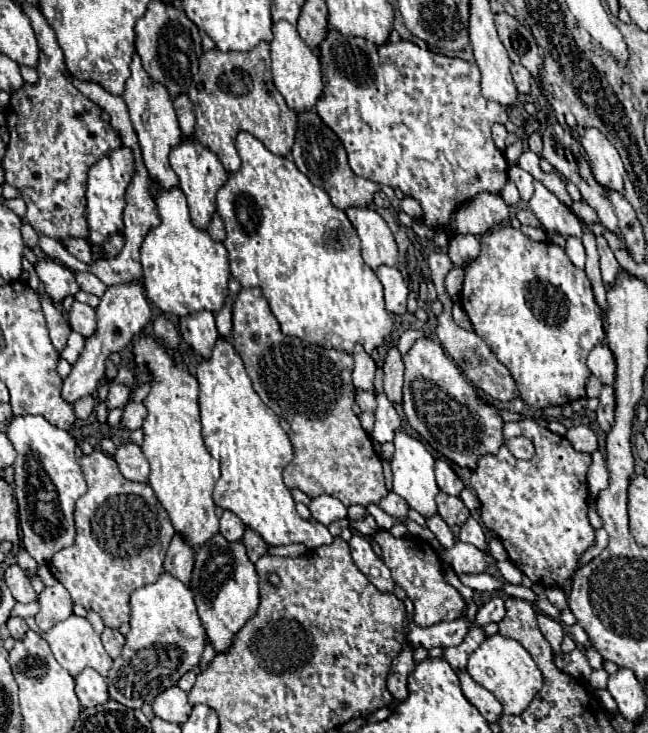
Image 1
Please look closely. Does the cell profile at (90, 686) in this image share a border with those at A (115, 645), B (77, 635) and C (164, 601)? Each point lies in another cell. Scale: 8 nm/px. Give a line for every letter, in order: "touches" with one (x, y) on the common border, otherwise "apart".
A: apart
B: touches (94, 669)
C: touches (107, 687)

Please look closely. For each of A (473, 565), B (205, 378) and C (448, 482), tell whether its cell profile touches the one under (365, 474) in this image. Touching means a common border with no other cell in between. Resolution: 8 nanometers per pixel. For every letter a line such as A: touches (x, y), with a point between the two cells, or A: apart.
A: apart
B: touches (251, 381)
C: apart

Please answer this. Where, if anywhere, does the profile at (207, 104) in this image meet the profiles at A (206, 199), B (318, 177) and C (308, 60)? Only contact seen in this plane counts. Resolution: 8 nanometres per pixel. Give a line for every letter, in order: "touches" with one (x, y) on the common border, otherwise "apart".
A: touches (212, 151)
B: touches (294, 134)
C: touches (274, 82)

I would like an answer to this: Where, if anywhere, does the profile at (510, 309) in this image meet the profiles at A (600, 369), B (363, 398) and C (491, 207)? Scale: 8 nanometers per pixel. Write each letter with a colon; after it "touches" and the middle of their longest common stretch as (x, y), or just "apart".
A: touches (588, 356)
B: apart
C: touches (489, 231)

